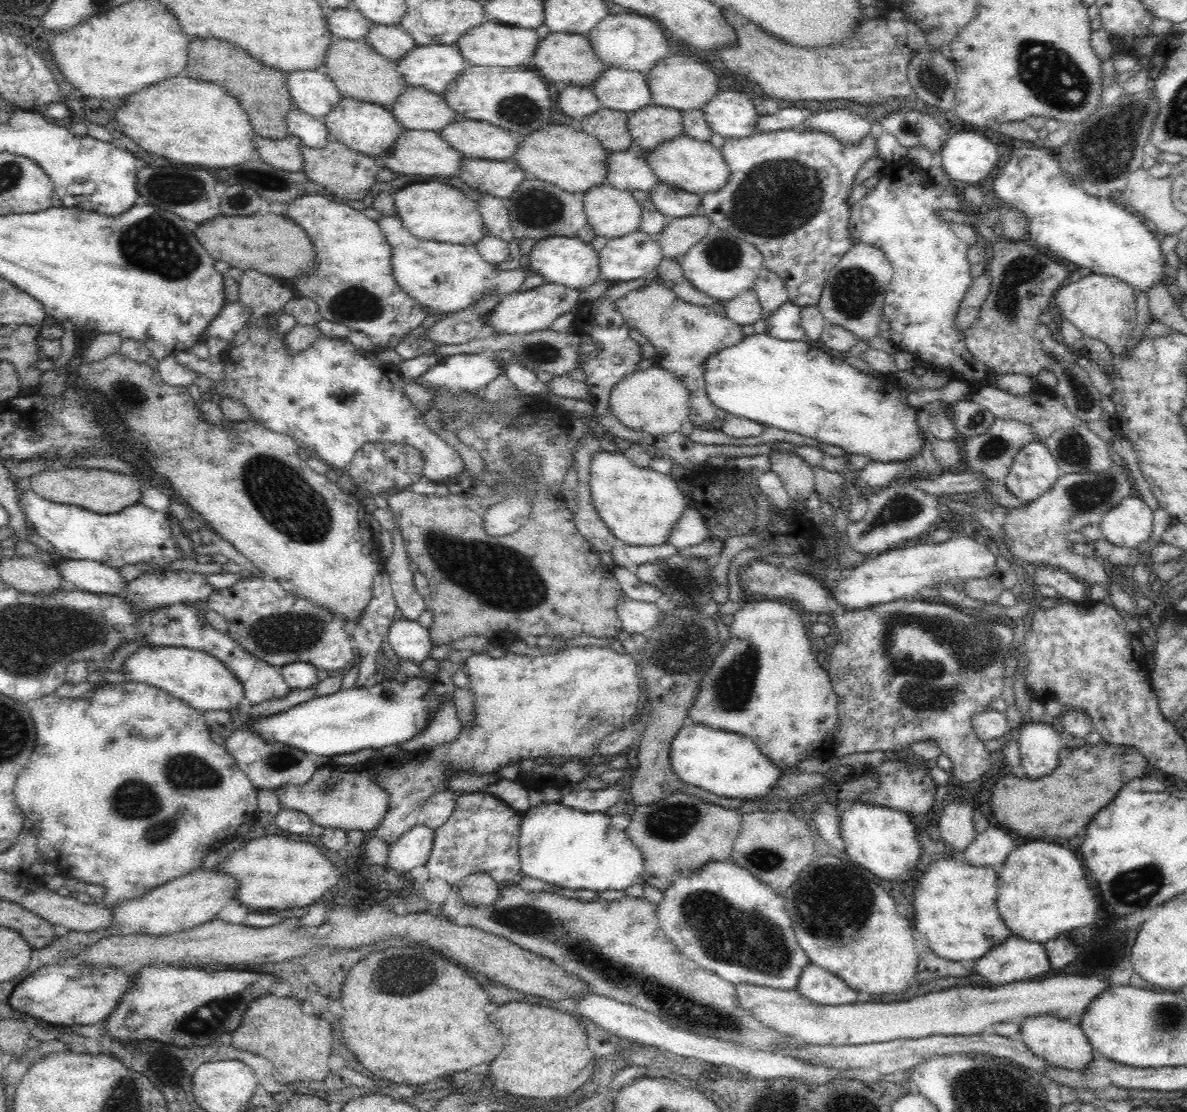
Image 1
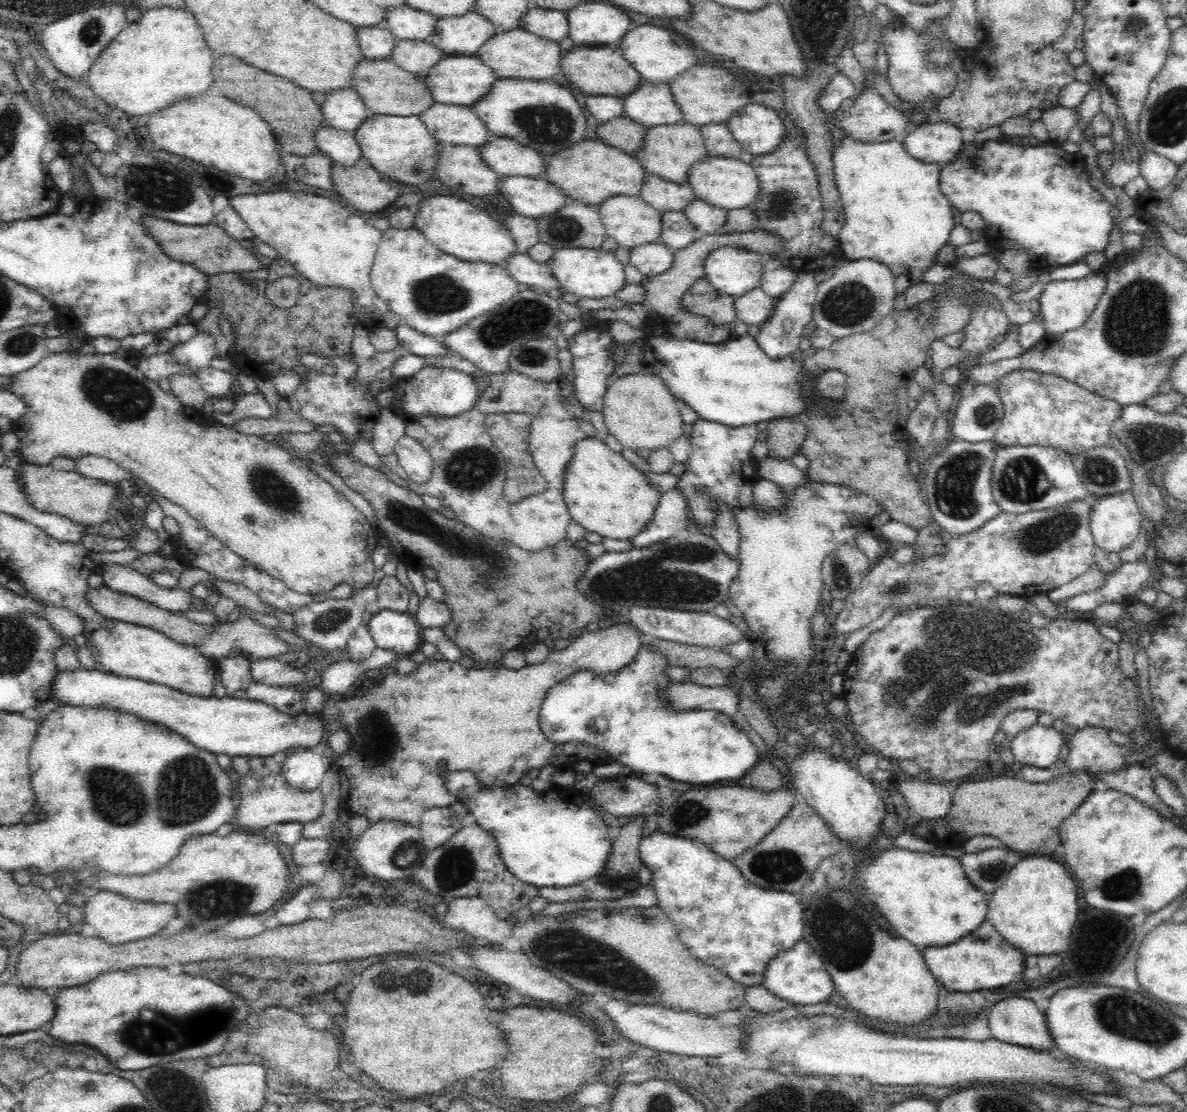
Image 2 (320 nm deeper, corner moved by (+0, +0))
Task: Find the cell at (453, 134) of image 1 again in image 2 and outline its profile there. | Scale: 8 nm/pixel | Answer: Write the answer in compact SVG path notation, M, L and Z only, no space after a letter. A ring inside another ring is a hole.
M491 137L480 148L484 162L500 177L538 178L545 174L543 153L506 137Z

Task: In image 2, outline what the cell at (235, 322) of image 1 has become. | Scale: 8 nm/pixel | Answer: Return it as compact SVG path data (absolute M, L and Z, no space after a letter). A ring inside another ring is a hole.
M198 331L187 342L173 346L168 354L171 354L177 366L183 366L190 375L208 370L212 366L212 359L218 356L215 340L203 331Z

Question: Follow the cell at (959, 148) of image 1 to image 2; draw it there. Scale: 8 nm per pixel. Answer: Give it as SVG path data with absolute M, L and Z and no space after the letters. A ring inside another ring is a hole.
M945 121L916 123L914 130L903 134L900 140L910 156L925 163L940 165L950 162L962 146L960 129Z

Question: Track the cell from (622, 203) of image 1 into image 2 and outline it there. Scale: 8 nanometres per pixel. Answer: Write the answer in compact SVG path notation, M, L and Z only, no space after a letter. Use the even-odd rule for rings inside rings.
M613 196L598 207L607 236L614 238L620 247L633 249L659 242L661 212L644 202L640 196Z

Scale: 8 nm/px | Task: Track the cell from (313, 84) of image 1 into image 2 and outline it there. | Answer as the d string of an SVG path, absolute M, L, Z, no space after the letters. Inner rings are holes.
M352 87L333 90L318 98L326 124L338 130L354 132L372 115Z

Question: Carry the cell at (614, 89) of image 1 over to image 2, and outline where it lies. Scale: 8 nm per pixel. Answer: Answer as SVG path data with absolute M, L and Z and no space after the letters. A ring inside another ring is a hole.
M642 80L633 93L624 97L624 116L645 127L684 123L670 85L662 82Z

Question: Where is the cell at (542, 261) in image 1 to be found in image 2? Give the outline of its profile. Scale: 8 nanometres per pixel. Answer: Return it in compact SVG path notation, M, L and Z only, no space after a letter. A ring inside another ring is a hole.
M561 248L547 262L556 280L565 287L565 291L578 298L604 298L615 295L626 284L624 265L611 252L600 249Z

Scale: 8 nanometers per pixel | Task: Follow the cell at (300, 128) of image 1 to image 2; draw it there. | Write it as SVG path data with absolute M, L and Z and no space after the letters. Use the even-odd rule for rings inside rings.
M326 124L316 131L315 141L318 150L325 152L338 165L354 166L363 157L354 132L338 130Z

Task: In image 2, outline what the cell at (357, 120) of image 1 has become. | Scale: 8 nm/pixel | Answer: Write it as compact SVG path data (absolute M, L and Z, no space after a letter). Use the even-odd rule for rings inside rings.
M374 114L354 131L363 157L386 177L402 185L422 185L434 178L440 143L430 134L419 115Z

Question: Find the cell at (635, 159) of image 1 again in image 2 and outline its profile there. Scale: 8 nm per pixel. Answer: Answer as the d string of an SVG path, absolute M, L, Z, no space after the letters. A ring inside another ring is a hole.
M645 175L640 197L661 213L682 212L692 201L698 199L690 184L668 182L656 175Z

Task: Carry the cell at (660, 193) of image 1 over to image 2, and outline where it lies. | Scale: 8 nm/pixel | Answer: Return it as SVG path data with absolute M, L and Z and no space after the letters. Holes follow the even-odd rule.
M696 199L683 211L695 228L706 232L707 235L725 232L723 228L726 224L728 210L724 208Z

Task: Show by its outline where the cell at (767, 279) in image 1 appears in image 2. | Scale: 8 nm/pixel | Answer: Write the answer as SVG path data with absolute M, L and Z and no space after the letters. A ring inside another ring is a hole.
M770 256L764 260L760 286L772 297L778 299L790 290L797 277L797 271L782 262L779 257Z

